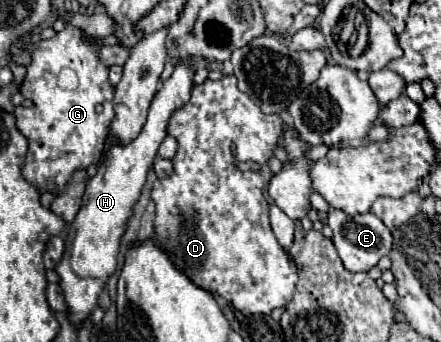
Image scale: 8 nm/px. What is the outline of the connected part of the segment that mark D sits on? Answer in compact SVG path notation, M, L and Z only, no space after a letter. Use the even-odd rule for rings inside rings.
M224 76L216 82L206 80L192 88L190 100L172 112L168 120L168 134L178 140L178 152L174 156L174 174L154 182L152 200L156 204L154 240L170 254L180 270L184 270L194 284L204 290L218 292L244 316L270 314L274 308L282 308L294 296L298 280L294 262L280 248L268 220L268 202L264 188L268 186L272 172L268 158L278 144L284 130L284 122L278 114L264 114L246 94L236 86L236 76ZM234 162L256 162L260 170L240 170Z

